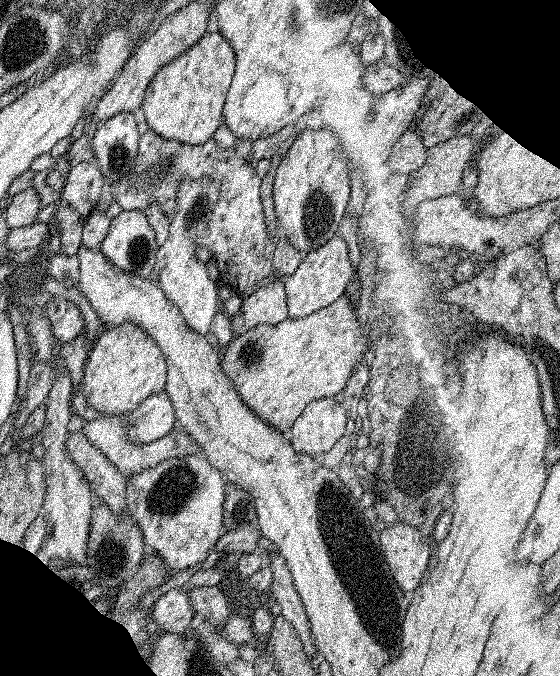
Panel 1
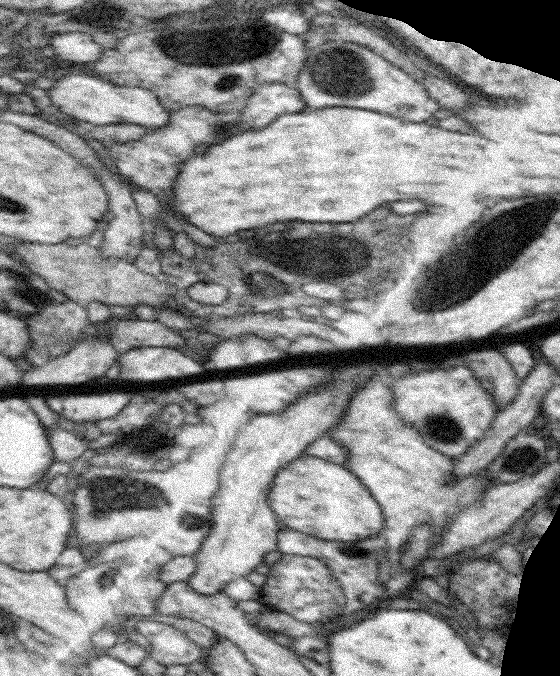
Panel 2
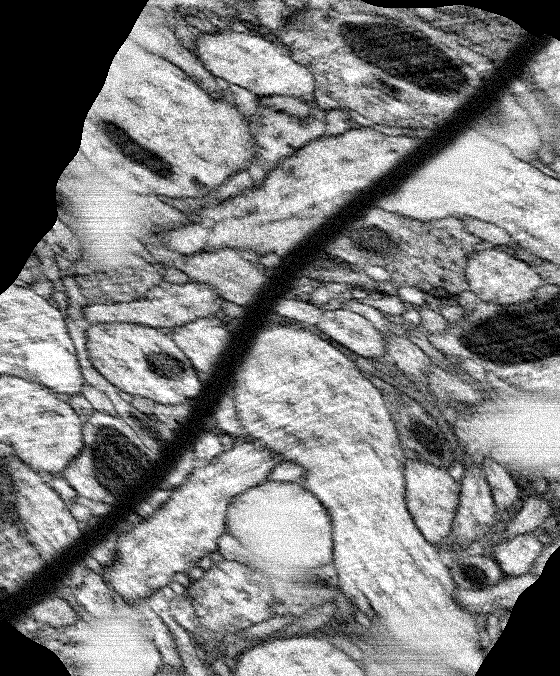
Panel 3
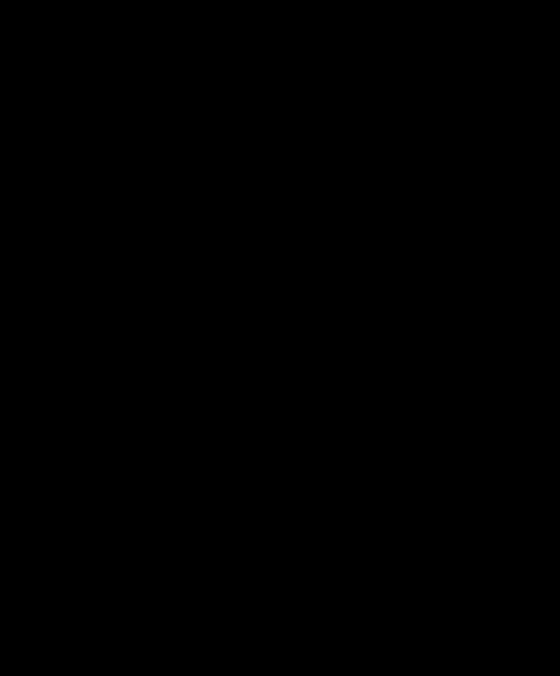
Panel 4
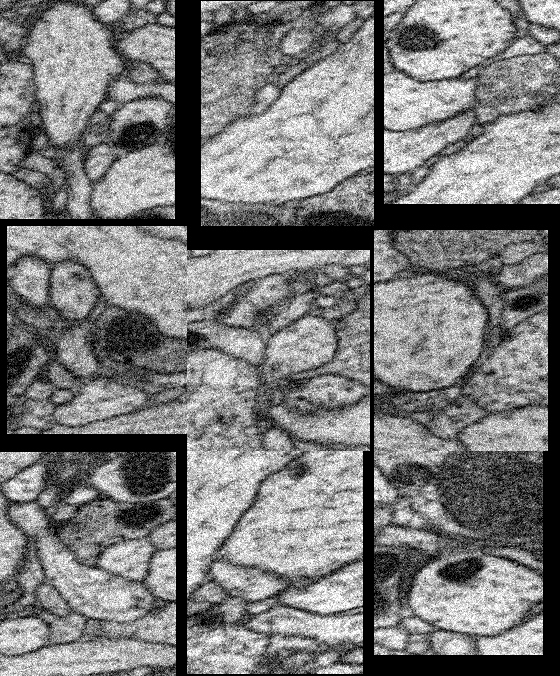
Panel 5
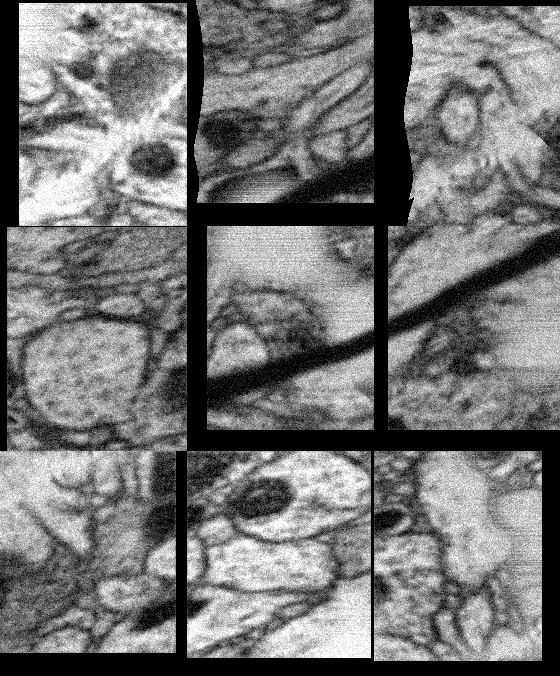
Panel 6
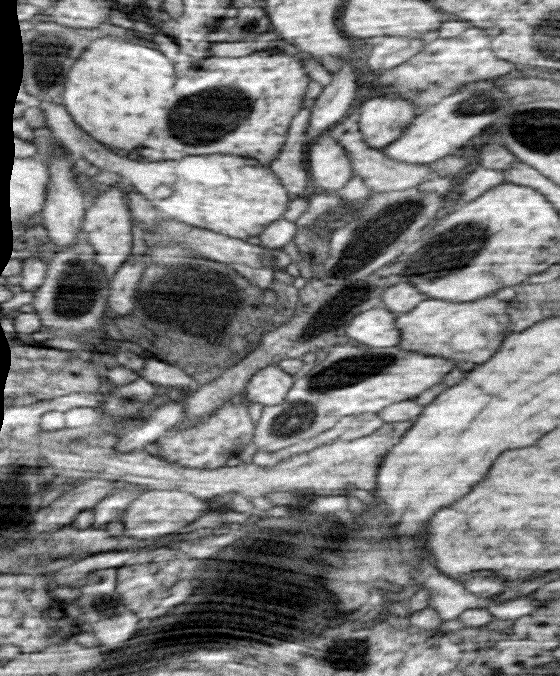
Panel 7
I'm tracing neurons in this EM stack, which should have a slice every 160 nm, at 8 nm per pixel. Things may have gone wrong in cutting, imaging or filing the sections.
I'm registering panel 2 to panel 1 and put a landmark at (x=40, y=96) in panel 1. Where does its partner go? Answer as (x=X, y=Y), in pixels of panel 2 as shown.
(x=66, y=671)

